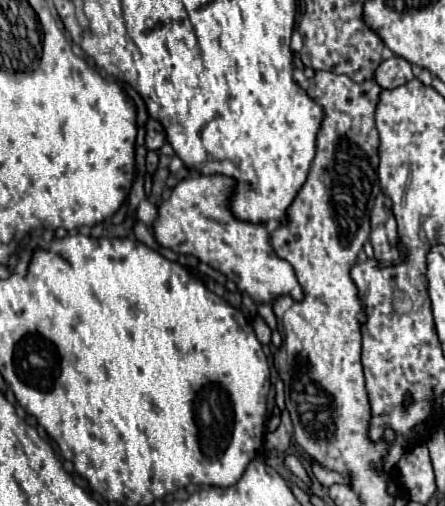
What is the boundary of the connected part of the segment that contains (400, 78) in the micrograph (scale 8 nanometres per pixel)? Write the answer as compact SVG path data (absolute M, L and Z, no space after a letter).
M398 56L384 60L374 74L374 80L382 88L398 88L398 86L404 86L406 82L410 82L412 78L414 78L414 74L412 74L410 62L406 62L404 58L398 58Z

